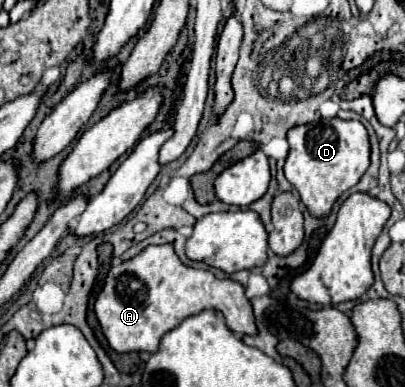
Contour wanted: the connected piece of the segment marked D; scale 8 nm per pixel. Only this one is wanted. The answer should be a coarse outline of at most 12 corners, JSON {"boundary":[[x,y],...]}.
{"boundary":[[361,121],[287,133],[285,177],[313,217],[369,167]]}

